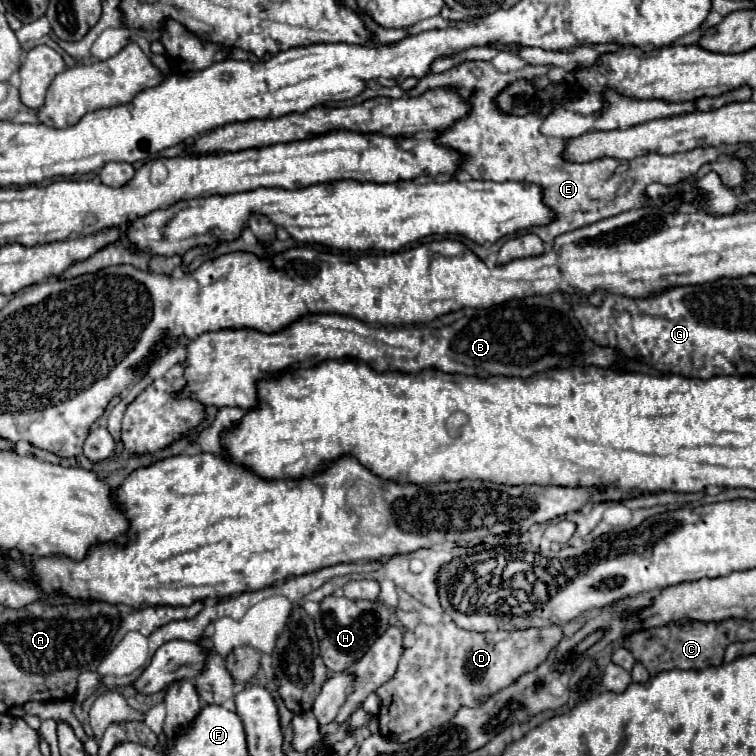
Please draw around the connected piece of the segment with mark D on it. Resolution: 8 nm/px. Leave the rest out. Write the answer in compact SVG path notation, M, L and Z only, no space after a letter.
M450 620L434 626L420 624L414 634L416 642L404 650L396 674L376 690L382 700L378 714L380 726L386 738L396 742L414 740L446 724L462 706L482 704L488 696L500 692L500 688L508 688L508 684L516 682L524 672L536 670L562 640L562 630L556 626L478 634L462 630Z

